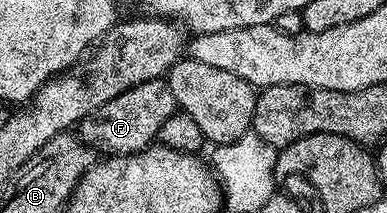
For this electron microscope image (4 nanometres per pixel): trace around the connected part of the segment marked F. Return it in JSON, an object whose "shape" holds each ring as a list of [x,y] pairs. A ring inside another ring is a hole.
{"shape":[[[164,80],[139,83],[139,87],[131,87],[131,91],[115,95],[111,103],[103,103],[99,111],[84,117],[79,123],[79,136],[86,145],[97,151],[102,149],[102,154],[105,155],[138,153],[157,141],[159,129],[176,112],[178,112],[177,100],[173,98],[173,92]]]}

